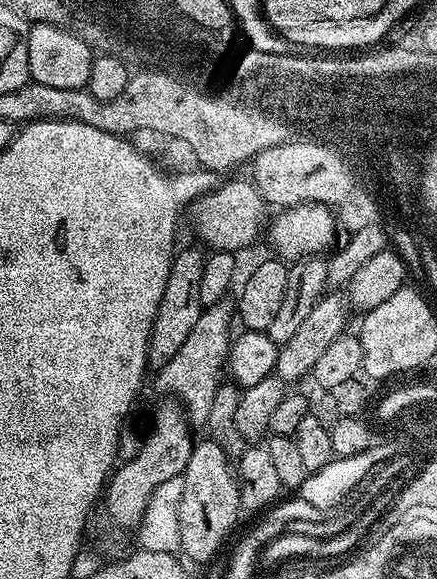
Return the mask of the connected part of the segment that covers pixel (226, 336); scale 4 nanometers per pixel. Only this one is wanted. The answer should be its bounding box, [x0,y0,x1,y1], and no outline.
[155,299,234,426]

